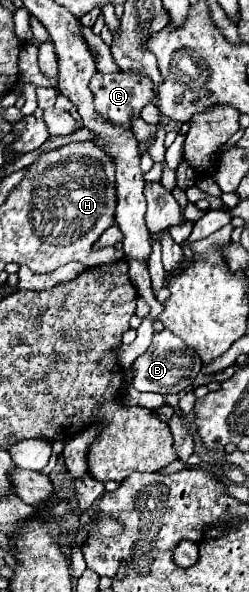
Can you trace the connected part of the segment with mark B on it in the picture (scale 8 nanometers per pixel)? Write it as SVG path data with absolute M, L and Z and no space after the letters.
M165 329L153 335L149 349L133 363L133 369L135 369L135 377L131 385L137 391L179 393L179 391L185 391L189 385L193 385L197 373L201 371L201 359L191 347L187 347L187 343L183 343L177 335Z

